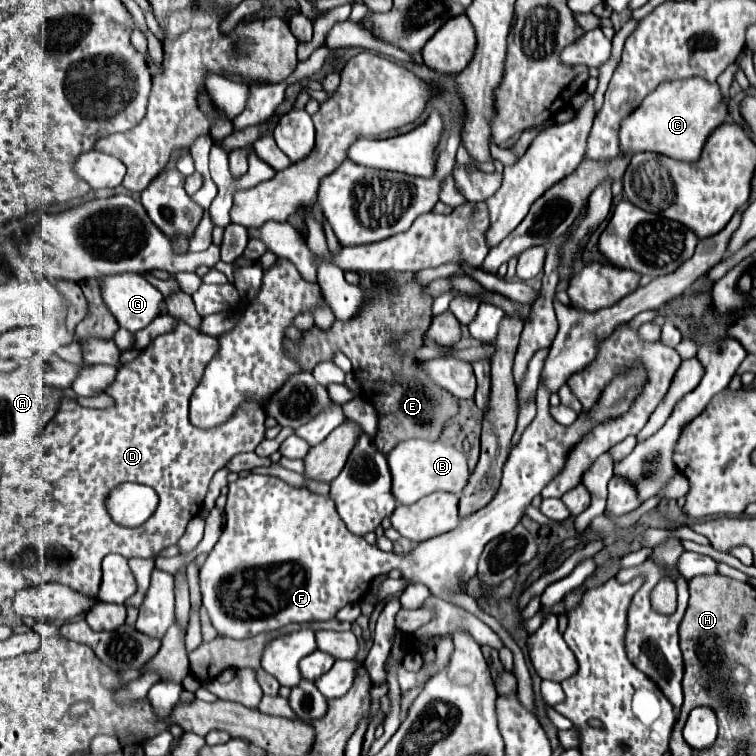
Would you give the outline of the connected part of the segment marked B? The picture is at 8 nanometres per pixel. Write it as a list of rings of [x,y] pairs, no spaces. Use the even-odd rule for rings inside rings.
[[[404,440],[386,458],[392,472],[392,492],[398,504],[412,504],[436,490],[460,496],[470,478],[466,454],[442,440]]]

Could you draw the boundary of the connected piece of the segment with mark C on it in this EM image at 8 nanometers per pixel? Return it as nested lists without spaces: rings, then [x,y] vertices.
[[[700,76],[670,80],[660,84],[654,94],[646,96],[646,100],[622,122],[620,150],[630,154],[650,150],[668,154],[678,160],[694,162],[700,158],[700,152],[712,130],[726,120],[728,104],[724,102],[718,82],[708,82]]]

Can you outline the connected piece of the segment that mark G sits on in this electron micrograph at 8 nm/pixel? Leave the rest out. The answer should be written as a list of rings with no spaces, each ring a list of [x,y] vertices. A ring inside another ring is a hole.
[[[140,274],[102,278],[102,298],[118,324],[132,334],[146,328],[164,312],[164,296]]]

